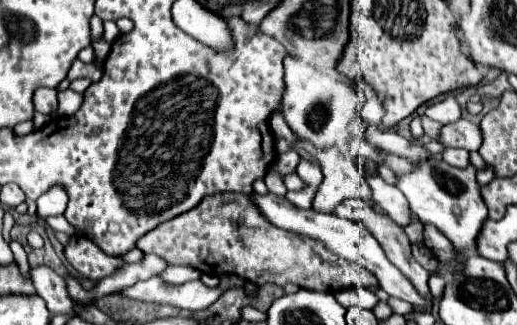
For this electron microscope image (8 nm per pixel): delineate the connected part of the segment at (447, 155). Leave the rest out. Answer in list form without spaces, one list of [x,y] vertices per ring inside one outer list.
[[[446,148],[444,150],[444,160],[448,162],[448,164],[470,164],[470,156],[468,156],[468,152],[466,150],[460,150],[460,148]]]

